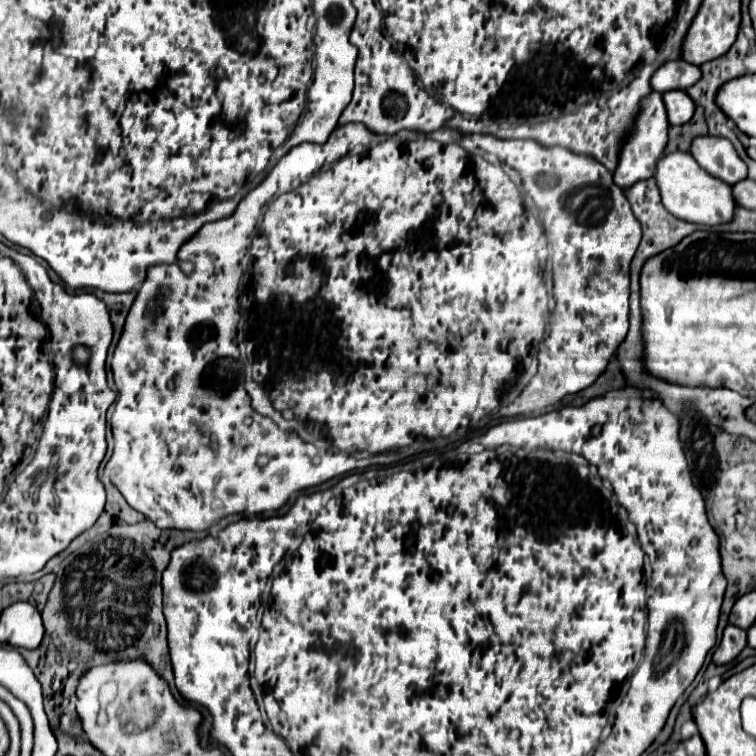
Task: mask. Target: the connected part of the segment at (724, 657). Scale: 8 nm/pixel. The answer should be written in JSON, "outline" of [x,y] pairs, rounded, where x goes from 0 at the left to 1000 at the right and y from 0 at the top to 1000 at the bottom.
{"outline":[[[963,827],[958,832],[958,840],[955,840],[950,858],[944,861],[944,877],[947,880],[966,877],[971,869],[976,869],[976,864],[984,856],[987,856],[987,835],[974,829],[974,827]]]}

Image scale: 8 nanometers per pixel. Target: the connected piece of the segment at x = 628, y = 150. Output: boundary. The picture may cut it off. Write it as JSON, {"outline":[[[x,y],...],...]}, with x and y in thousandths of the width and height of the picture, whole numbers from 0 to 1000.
{"outline":[[[862,120],[852,134],[847,134],[847,147],[841,152],[841,165],[836,168],[836,176],[825,184],[825,192],[820,194],[820,216],[812,226],[812,239],[823,250],[833,250],[841,239],[854,239],[865,231],[868,216],[876,208],[876,200],[884,189],[884,157],[881,157],[881,142],[876,134],[876,123]]]}

